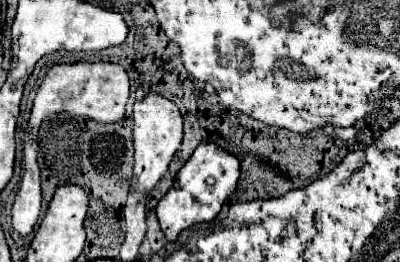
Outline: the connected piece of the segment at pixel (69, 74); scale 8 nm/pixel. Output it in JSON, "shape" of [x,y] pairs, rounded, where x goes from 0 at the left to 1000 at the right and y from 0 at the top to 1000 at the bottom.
{"shape":[[[260,233],[135,248],[115,279],[115,294],[90,355],[68,504],[90,515],[108,450],[138,431],[220,447],[220,454],[235,454],[250,469],[290,469],[310,447],[320,363],[325,363],[325,309],[320,309],[315,271],[300,248],[260,240]]]}

